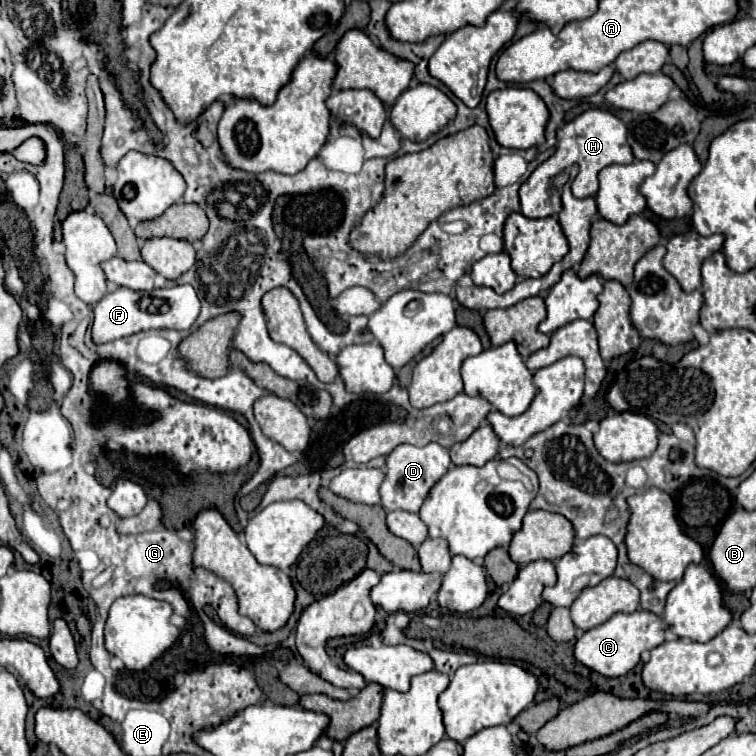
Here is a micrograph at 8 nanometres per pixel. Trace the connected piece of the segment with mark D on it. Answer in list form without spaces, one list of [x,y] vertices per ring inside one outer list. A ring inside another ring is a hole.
[[[430,442],[428,446],[412,446],[412,444],[400,444],[396,446],[388,458],[386,458],[386,478],[380,486],[380,496],[382,496],[382,506],[386,510],[406,510],[406,512],[418,512],[420,506],[424,504],[428,492],[448,472],[450,468],[450,454],[444,446]]]

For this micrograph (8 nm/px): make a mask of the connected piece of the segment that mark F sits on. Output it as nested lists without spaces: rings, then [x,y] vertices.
[[[176,284],[170,288],[154,288],[152,292],[132,292],[130,288],[118,288],[106,294],[94,308],[92,338],[96,344],[112,342],[150,328],[174,328],[188,330],[200,314],[200,300],[190,284]]]

